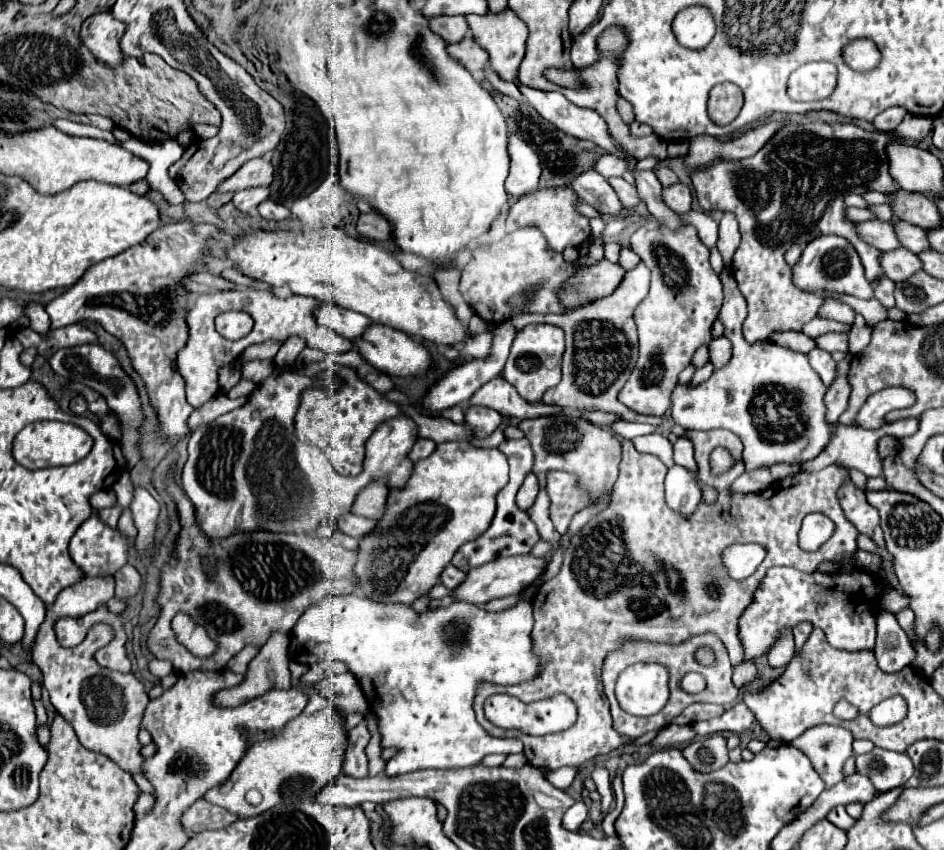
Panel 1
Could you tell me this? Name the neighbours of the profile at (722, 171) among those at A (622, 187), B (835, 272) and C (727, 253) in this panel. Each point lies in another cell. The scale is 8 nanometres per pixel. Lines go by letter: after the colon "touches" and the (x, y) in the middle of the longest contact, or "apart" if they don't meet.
A: apart
B: touches (853, 247)
C: touches (738, 230)

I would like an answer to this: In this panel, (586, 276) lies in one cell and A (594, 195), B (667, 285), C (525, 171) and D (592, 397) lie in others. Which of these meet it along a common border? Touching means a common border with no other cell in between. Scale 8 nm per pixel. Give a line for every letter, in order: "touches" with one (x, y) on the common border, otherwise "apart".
A: apart
B: apart
C: apart
D: touches (606, 295)

